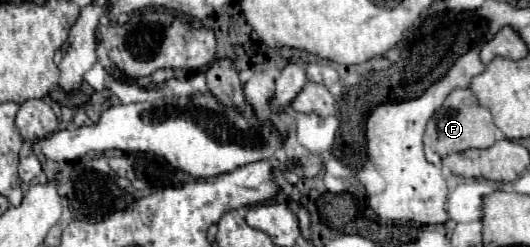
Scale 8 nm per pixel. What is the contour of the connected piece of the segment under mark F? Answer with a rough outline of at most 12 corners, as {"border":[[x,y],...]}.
{"border":[[455,88],[425,128],[425,156],[489,148],[497,126]]}

